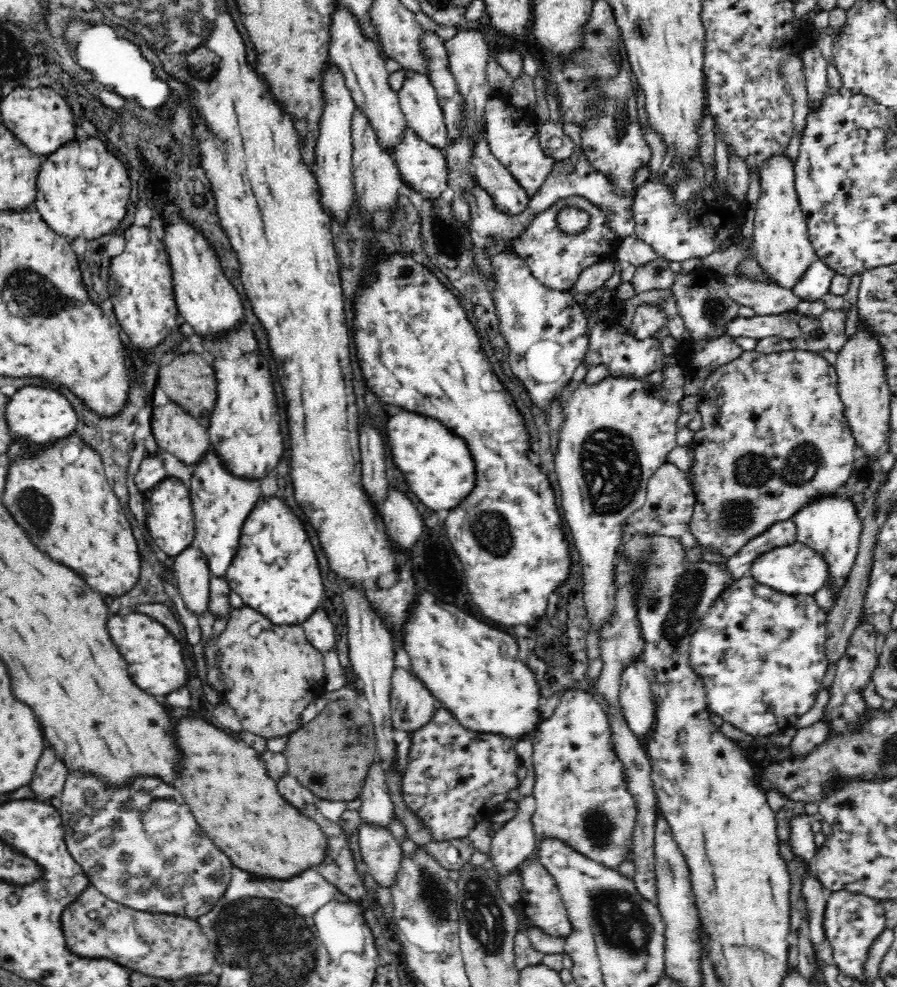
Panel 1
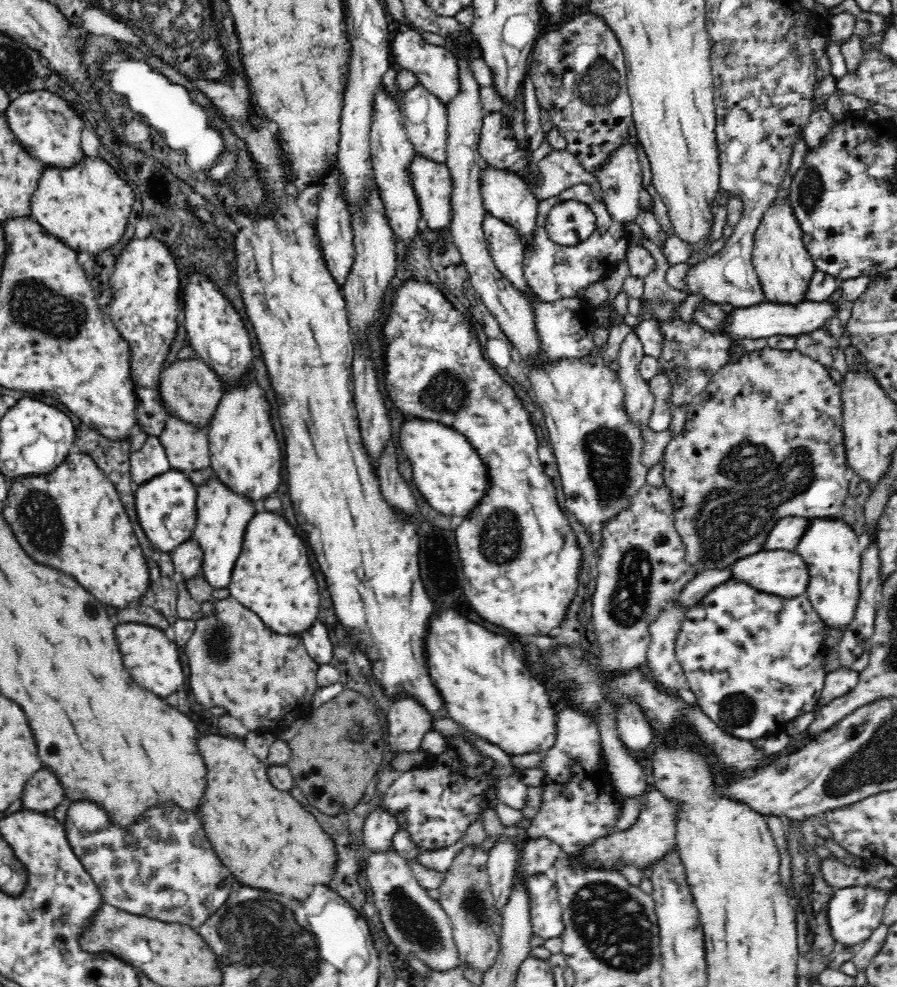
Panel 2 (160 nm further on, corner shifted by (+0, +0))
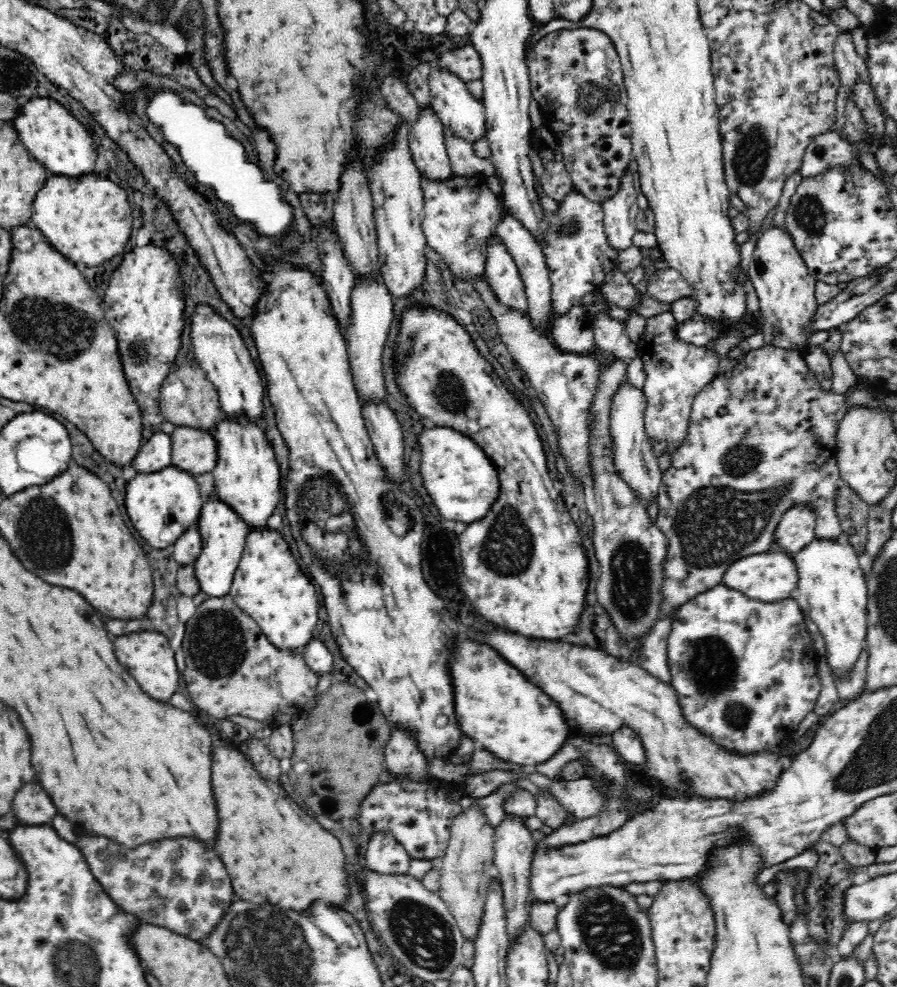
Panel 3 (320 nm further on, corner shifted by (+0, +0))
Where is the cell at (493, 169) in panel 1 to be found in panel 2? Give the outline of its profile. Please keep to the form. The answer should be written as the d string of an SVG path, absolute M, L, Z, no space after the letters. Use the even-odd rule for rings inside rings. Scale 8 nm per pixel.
M487 165L481 170L481 193L486 212L517 231L525 248L524 277L528 281L530 290L534 291L540 301L552 302L580 297L586 287L608 278L610 272L615 270L619 262L627 256L630 242L628 232L610 217L606 206L592 193L592 187L584 182L570 186L560 194L539 202L526 187L520 175ZM568 200L586 204L596 218L596 231L590 238L575 246L555 244L545 230L545 222L550 210Z

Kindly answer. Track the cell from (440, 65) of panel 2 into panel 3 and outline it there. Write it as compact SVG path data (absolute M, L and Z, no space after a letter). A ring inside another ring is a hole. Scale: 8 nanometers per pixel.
M435 58L433 61L430 60L430 63L430 107L434 110L436 115L438 115L438 119L442 121L444 128L449 128L453 132L453 136L460 137L472 144L478 142L487 132L485 127L484 105L468 91L466 83L456 77L454 73L440 71L440 69L436 67Z

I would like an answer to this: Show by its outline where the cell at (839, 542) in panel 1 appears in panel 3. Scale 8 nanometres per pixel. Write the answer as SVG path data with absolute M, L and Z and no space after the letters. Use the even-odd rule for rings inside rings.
M816 539L808 546L805 546L799 553L793 554L793 559L796 563L796 570L798 571L798 584L793 592L792 598L797 600L797 603L801 606L802 609L810 618L816 623L816 626L819 628L820 634L824 638L825 642L825 658L827 660L827 664L830 667L830 674L836 684L840 682L840 679L847 677L849 672L853 670L855 667L856 661L860 656L860 653L864 650L865 638L867 635L867 584L865 581L865 573L860 569L860 564L858 563L858 554L852 548L852 546L842 546L842 544L838 543L838 541L830 541L828 539Z

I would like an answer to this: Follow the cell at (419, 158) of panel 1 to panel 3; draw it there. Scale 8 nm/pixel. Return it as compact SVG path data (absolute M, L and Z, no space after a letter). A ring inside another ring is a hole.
M453 174L445 181L422 177L421 187L425 201L422 229L427 245L444 258L450 275L456 279L473 282L485 278L488 242L496 236L505 215L499 195L488 188L483 174L466 177Z

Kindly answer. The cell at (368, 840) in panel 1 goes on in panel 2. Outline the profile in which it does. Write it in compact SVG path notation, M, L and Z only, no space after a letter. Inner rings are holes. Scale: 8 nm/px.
M396 851L370 853L364 862L364 871L384 930L398 951L407 958L415 956L431 970L459 967L461 960L449 916L440 901L429 893L430 890L415 879L408 861Z

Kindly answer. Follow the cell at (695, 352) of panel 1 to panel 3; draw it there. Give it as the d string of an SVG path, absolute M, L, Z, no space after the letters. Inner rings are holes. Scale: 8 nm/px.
M664 311L662 314L656 314L652 318L647 318L642 340L637 344L637 356L642 361L644 367L644 384L642 386L642 395L646 401L644 408L644 429L646 437L652 443L652 453L654 457L660 458L664 454L671 454L684 442L689 429L689 418L693 400L696 395L711 383L716 377L718 370L718 355L713 354L708 346L694 346L688 342L679 340L674 334L676 328L676 319L672 317L670 311Z

